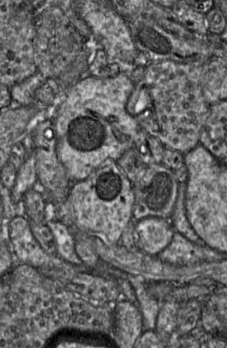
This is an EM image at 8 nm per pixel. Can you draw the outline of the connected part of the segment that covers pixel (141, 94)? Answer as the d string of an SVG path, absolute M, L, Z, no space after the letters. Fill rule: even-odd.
M170 60L149 62L145 73L130 94L126 111L135 117L141 129L157 138L165 148L185 154L199 144L200 132L209 111L201 89L201 64L178 63ZM137 99L147 99L144 111L137 114Z

